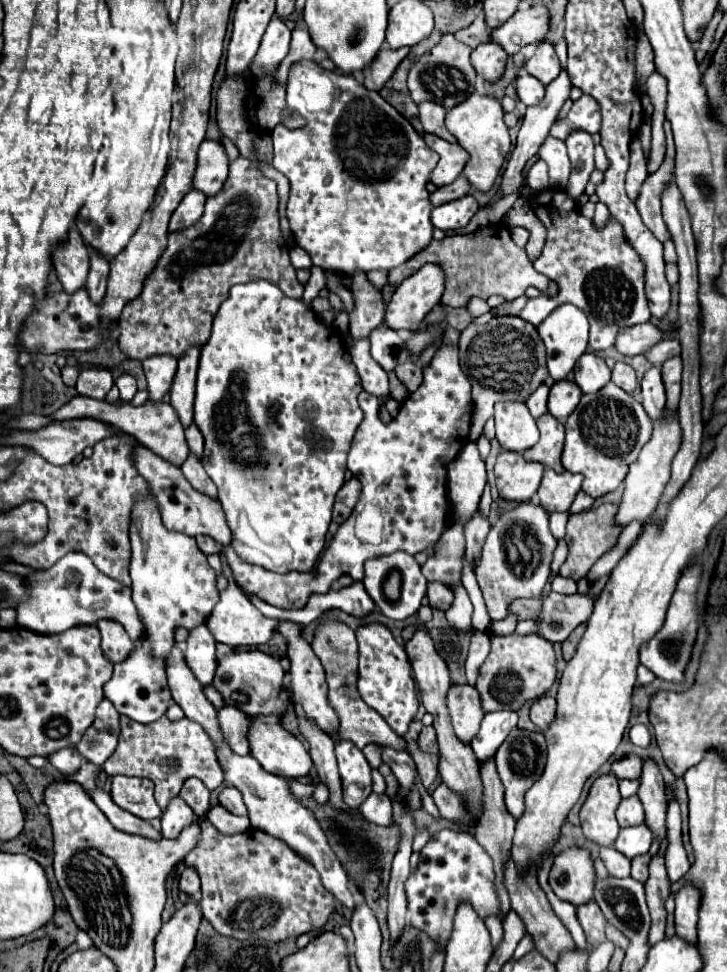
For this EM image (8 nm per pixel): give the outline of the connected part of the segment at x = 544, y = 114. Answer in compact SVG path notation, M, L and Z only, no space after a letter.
M562 71L562 73L558 75L558 79L554 79L554 81L546 87L546 97L542 99L540 107L534 105L534 107L528 107L528 109L526 109L526 115L524 115L522 127L520 127L520 131L518 131L516 147L514 147L512 157L510 157L510 161L508 161L508 167L506 167L504 175L502 175L502 183L500 183L500 193L502 193L502 197L512 195L512 193L518 193L518 191L522 189L522 183L524 183L524 179L522 179L522 171L524 171L528 159L534 157L534 155L538 153L538 147L540 147L540 145L544 143L544 139L548 137L550 125L556 121L558 111L562 109L564 101L566 101L568 95L570 95L570 89L572 89L572 85L570 85L570 77L568 77L566 71Z

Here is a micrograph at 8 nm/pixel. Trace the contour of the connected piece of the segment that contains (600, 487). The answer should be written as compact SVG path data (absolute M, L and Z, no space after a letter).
M612 381L598 393L582 395L580 403L566 419L566 445L562 465L570 473L582 473L582 491L598 499L614 491L626 477L630 463L638 459L640 449L650 439L652 421L644 407L630 395L616 387Z

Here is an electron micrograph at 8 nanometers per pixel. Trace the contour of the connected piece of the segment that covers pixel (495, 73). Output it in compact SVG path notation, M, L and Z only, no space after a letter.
M486 41L472 51L472 65L476 73L490 83L502 77L506 69L506 59L508 59L506 51L494 41Z

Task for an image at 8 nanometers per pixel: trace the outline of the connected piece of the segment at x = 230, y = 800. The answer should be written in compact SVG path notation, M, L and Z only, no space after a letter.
M224 787L224 789L220 791L218 799L220 799L220 805L222 805L224 809L228 809L230 813L234 813L234 815L246 815L246 805L244 805L242 795L238 793L238 789L234 789L234 787Z

